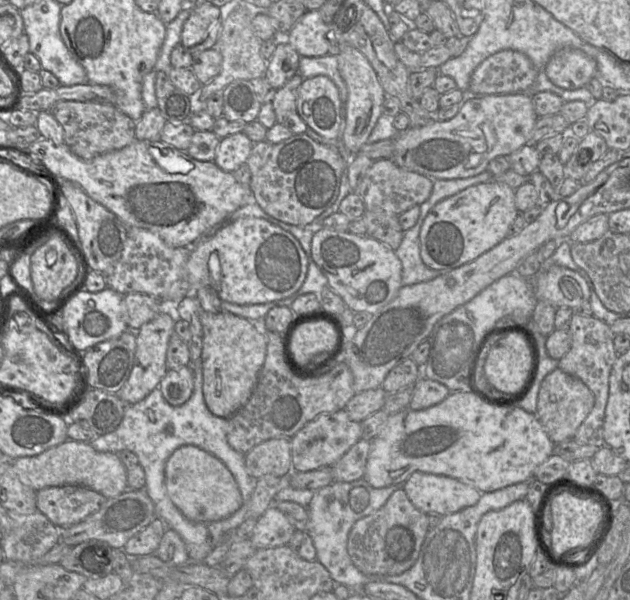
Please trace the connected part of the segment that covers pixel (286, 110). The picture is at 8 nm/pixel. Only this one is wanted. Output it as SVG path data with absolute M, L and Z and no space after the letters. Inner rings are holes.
M297 73L276 91L272 101L276 123L288 128L294 135L306 133L309 127L297 111L298 90L304 78Z

